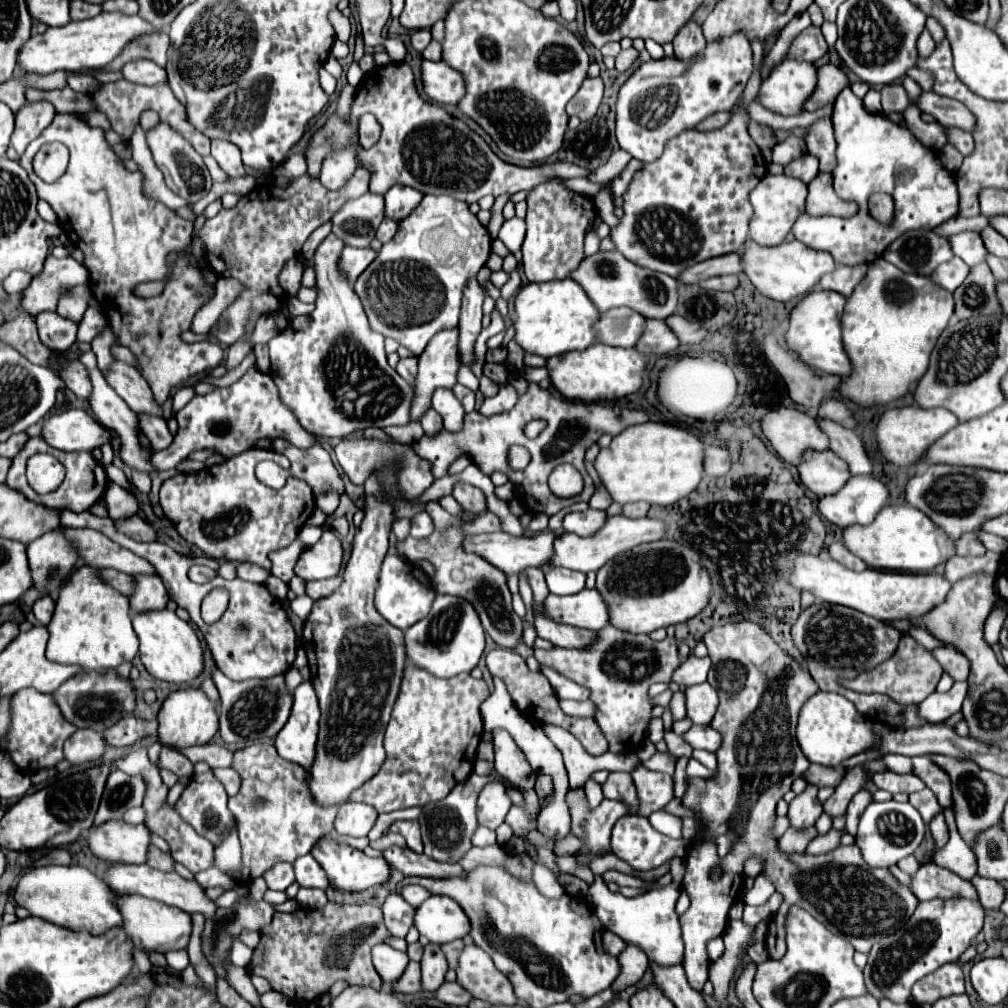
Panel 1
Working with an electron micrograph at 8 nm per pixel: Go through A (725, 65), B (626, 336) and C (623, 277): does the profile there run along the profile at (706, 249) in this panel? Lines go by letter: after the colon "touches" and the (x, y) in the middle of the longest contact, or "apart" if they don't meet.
A: touches (665, 144)
B: apart
C: touches (643, 266)

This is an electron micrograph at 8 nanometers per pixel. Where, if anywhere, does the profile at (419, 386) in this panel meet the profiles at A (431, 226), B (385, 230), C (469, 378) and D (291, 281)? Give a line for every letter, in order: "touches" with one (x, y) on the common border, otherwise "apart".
A: touches (433, 336)
B: apart
C: touches (457, 373)
D: apart

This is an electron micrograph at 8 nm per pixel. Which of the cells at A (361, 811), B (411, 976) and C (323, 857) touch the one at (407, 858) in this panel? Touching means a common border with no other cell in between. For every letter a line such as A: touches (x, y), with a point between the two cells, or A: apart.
A: apart
B: apart
C: touches (387, 861)

